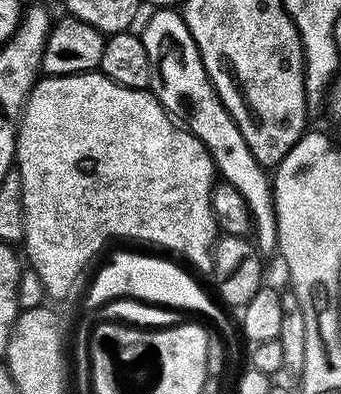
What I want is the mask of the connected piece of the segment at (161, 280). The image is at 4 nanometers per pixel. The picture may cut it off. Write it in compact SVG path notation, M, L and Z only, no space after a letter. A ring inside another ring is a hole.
M118 254L102 267L100 275L87 287L86 294L108 298L108 294L140 294L140 298L156 298L156 302L180 302L180 306L204 306L210 297L186 271L164 258L150 258L144 254Z

